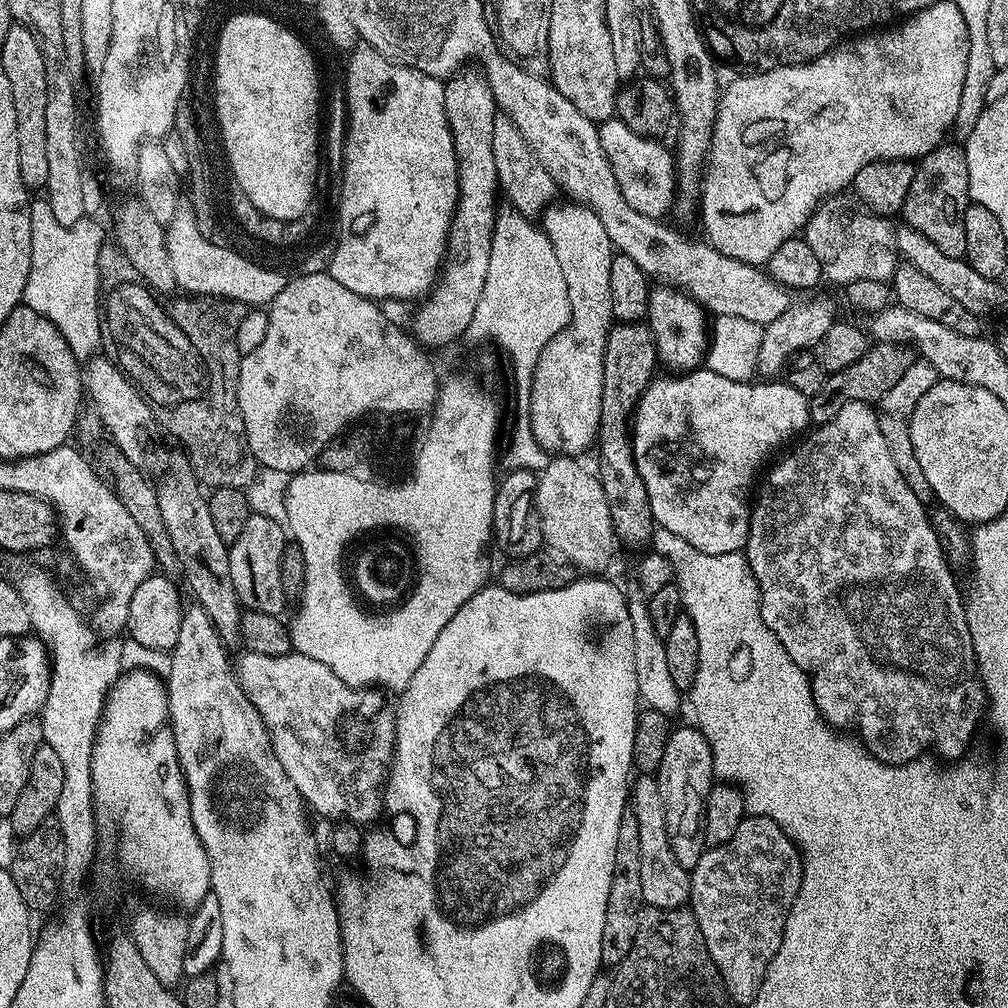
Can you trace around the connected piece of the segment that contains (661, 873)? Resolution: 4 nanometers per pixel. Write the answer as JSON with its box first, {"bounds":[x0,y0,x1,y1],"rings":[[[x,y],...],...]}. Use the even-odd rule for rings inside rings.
{"bounds":[630,774,692,908],"rings":[[[644,774],[641,780],[631,785],[630,810],[638,818],[638,846],[642,846],[642,894],[649,908],[682,908],[692,895],[692,877],[689,869],[683,868],[674,856],[668,836],[666,806],[662,798],[659,779]]]}

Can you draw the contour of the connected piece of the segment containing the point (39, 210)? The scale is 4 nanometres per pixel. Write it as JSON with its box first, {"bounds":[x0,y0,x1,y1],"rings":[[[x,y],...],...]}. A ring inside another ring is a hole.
{"bounds":[23,199,105,362],"rings":[[[33,199],[30,210],[30,274],[26,282],[23,303],[38,310],[66,338],[66,346],[76,355],[76,359],[87,362],[101,351],[100,332],[102,336],[102,289],[100,287],[100,258],[105,251],[104,228],[96,220],[85,218],[74,222],[67,228],[54,218],[47,199]]]}

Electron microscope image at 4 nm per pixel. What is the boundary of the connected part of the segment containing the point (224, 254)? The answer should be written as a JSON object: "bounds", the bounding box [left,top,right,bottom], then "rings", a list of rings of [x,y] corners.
{"bounds":[166,206,282,306],"rings":[[[181,206],[166,225],[166,250],[170,250],[170,266],[174,270],[177,289],[198,296],[221,296],[227,300],[237,300],[245,306],[268,306],[282,291],[280,276],[272,276],[272,272],[264,272],[264,268],[252,268],[252,264],[244,264],[240,253],[232,256],[234,250],[202,236],[195,222],[191,207]]]}

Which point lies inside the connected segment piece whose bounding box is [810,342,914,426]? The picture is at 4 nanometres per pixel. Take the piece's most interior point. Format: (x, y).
(867, 380)

